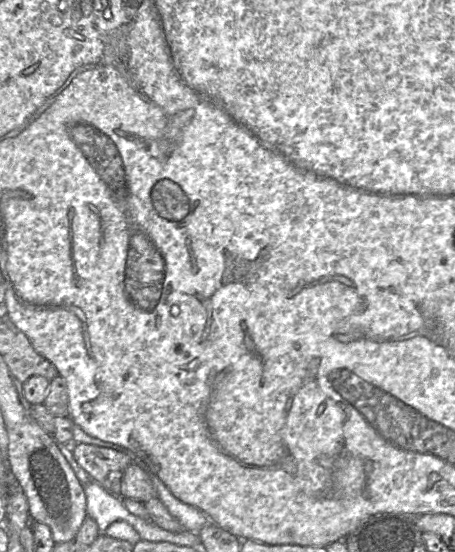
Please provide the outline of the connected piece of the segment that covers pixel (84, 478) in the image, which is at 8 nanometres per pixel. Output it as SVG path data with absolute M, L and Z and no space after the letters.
M68 462L79 482L83 485L86 496L87 515L94 519L100 534L105 534L106 529L115 521L126 521L131 525L131 520L137 519L136 515L129 512L122 503L121 496L116 496L105 490L101 485L91 480L91 476L76 462Z

